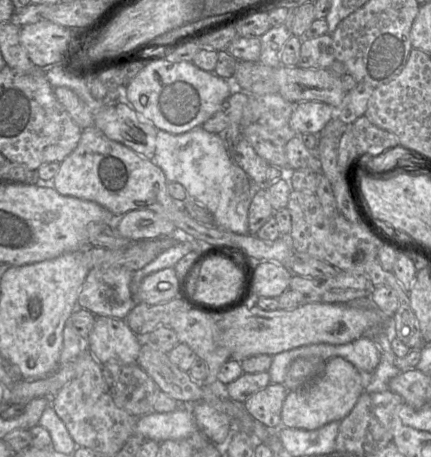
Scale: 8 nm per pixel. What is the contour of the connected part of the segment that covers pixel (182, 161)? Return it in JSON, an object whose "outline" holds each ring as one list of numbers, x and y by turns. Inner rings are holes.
{"outline":[[202,127,182,134,157,130,153,161,163,171,168,182,181,184,186,189,189,198,201,203,210,211,215,226,236,234,248,234,248,210,258,186,233,162,224,141,218,134,205,131]]}

